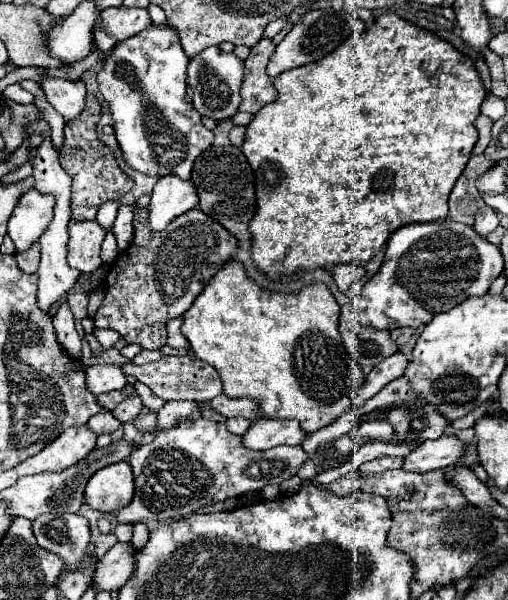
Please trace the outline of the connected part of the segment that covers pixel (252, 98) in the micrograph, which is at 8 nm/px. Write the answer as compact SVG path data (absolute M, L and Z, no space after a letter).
M261 39L257 45L251 47L249 57L245 59L245 75L241 85L241 105L237 111L257 113L263 105L273 103L277 99L277 89L273 87L273 81L265 73L265 67L269 63L269 57L273 55L273 41Z

